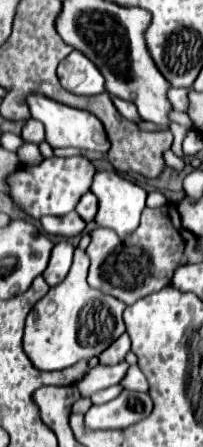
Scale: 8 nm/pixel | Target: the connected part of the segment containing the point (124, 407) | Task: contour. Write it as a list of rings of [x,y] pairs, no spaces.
[[[122,391],[116,399],[104,405],[92,405],[86,413],[86,425],[90,429],[124,429],[152,411],[152,399],[148,393]]]

